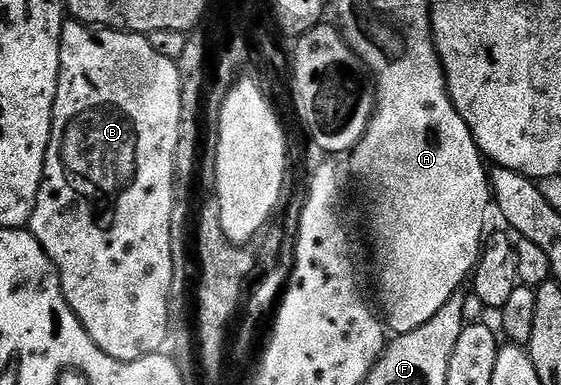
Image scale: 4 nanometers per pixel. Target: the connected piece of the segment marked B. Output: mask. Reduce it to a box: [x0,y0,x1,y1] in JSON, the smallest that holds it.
[30,21,182,361]

